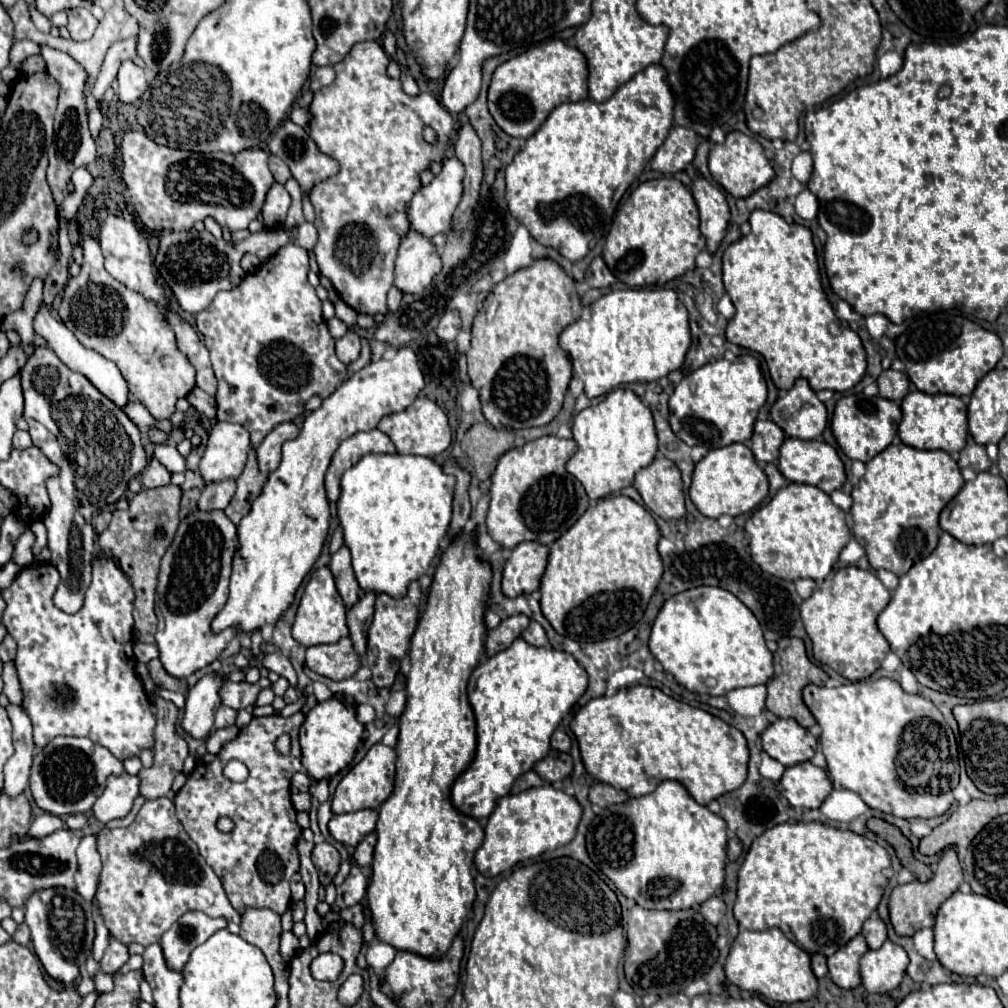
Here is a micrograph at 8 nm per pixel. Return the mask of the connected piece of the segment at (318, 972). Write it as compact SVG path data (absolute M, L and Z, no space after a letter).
M325 952L325 954L319 954L313 962L311 962L311 976L315 980L327 980L327 982L333 982L339 978L343 970L343 958L333 954L333 952Z

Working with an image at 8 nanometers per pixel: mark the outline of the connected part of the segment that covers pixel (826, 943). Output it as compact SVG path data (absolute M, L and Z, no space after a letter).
M785 822L785 824L777 824L773 826L771 830L763 832L761 836L757 836L745 856L745 862L743 866L739 868L739 882L737 882L737 900L735 900L735 908L733 908L733 914L739 922L741 928L747 928L747 930L767 930L767 928L773 928L777 926L779 930L783 930L783 934L793 940L795 944L799 944L803 950L807 950L809 954L825 954L825 956L831 956L835 954L839 948L843 948L851 938L855 938L857 934L861 934L861 928L863 928L863 922L871 916L873 910L877 910L881 898L883 898L883 892L889 884L889 880L885 878L883 870L891 866L891 858L887 854L887 850L883 846L879 846L877 842L865 838L865 836L859 836L851 830L839 830L839 828L833 828L833 826L827 826L827 824L821 824L821 822Z

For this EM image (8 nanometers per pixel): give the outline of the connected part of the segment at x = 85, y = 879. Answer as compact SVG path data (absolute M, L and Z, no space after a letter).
M85 834L81 838L81 844L77 848L77 858L79 858L79 870L75 874L75 890L85 900L93 900L101 872L101 860L95 848L95 834Z

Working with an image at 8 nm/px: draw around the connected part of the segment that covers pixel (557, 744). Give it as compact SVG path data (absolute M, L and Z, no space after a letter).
M557 730L557 732L553 734L553 738L551 738L551 748L561 750L561 752L569 752L569 748L571 748L571 738L569 738L563 730Z

